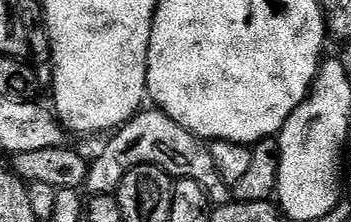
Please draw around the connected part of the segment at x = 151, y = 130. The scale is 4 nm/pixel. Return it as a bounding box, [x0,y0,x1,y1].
[83,110,227,198]

